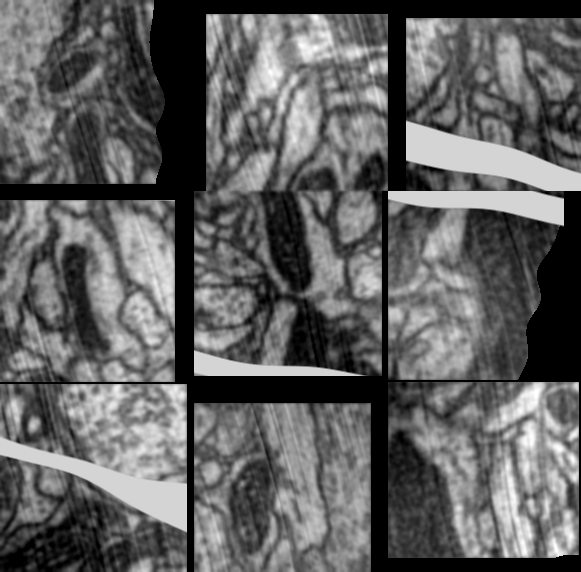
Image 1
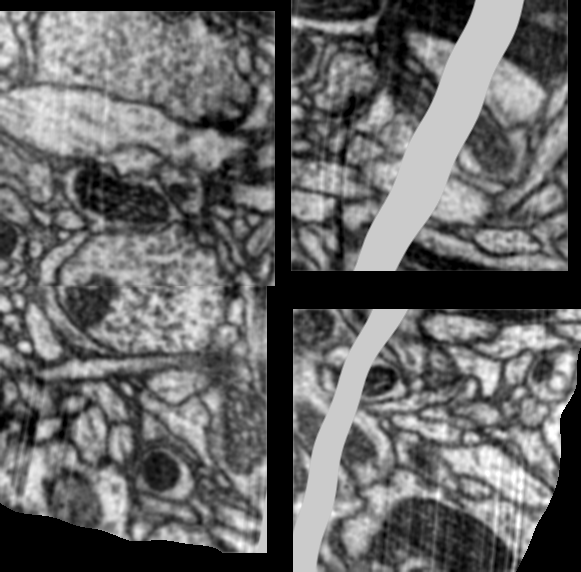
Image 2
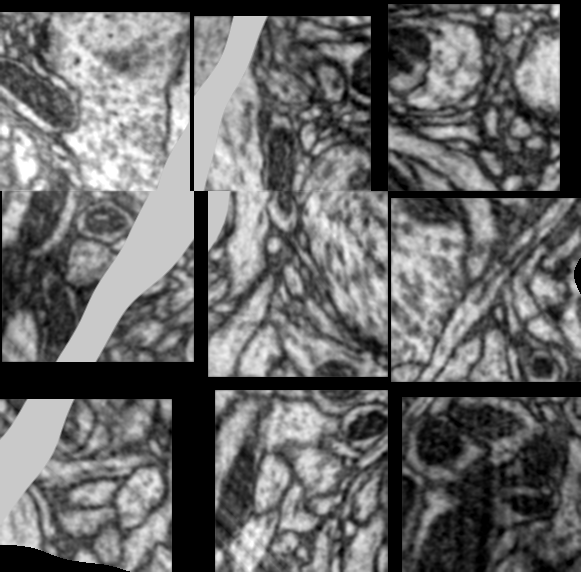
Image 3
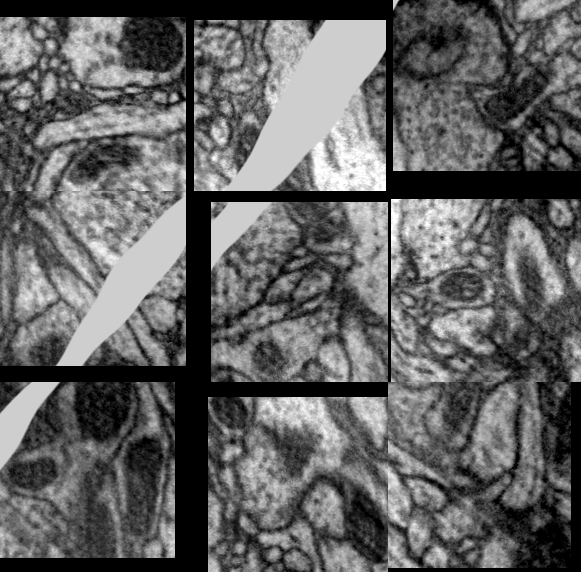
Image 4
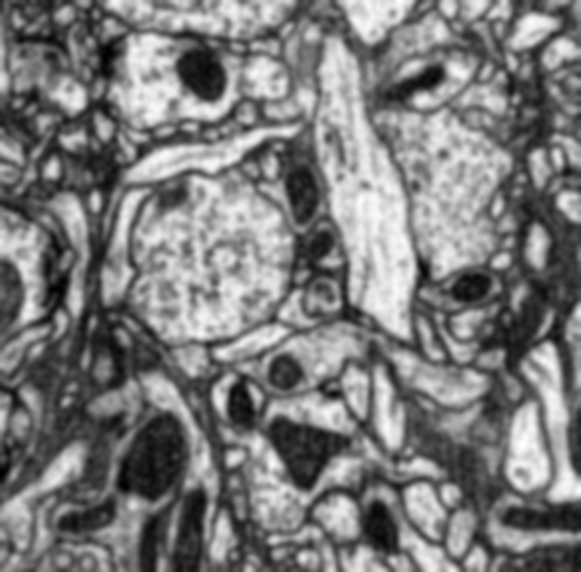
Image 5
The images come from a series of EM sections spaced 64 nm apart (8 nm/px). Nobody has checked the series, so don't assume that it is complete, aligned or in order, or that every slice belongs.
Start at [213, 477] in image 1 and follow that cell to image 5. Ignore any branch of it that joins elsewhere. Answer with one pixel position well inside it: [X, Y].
[268, 158]

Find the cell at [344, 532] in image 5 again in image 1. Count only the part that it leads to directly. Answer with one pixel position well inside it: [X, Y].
[44, 297]

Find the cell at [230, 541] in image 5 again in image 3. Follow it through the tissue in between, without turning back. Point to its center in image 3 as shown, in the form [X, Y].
[364, 505]

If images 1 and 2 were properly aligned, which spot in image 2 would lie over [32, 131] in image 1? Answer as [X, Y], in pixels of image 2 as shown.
[201, 52]

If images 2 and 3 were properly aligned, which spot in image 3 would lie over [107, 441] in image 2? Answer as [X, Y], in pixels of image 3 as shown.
[548, 312]

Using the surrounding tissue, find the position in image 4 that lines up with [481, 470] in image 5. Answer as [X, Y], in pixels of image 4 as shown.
[444, 460]

